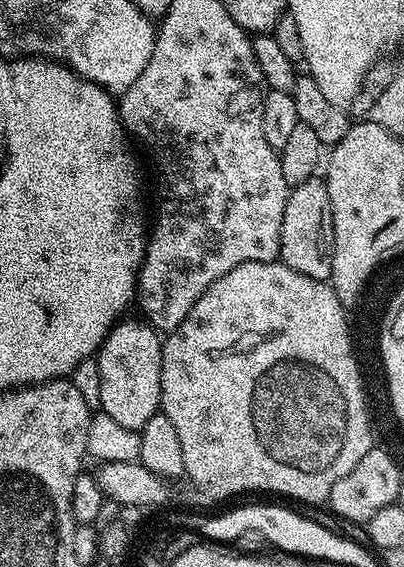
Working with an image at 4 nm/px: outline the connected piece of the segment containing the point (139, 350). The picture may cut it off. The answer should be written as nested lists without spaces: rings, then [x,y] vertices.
[[[123,318],[111,327],[102,346],[96,352],[100,365],[101,414],[112,417],[124,429],[141,432],[162,405],[160,369],[162,368],[163,336],[141,318]]]

